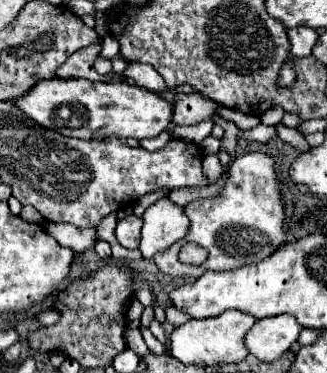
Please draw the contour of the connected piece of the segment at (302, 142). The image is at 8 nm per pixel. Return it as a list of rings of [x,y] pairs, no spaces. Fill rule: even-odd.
[[[276,125],[276,129],[278,129],[280,139],[289,143],[292,147],[297,149],[299,153],[304,153],[309,150],[310,146],[305,137],[297,129],[282,127],[282,125]]]

